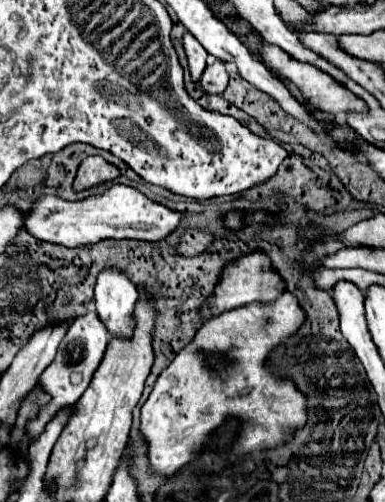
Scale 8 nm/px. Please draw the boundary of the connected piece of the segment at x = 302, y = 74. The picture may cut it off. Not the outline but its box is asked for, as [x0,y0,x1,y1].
[260,44,366,116]

